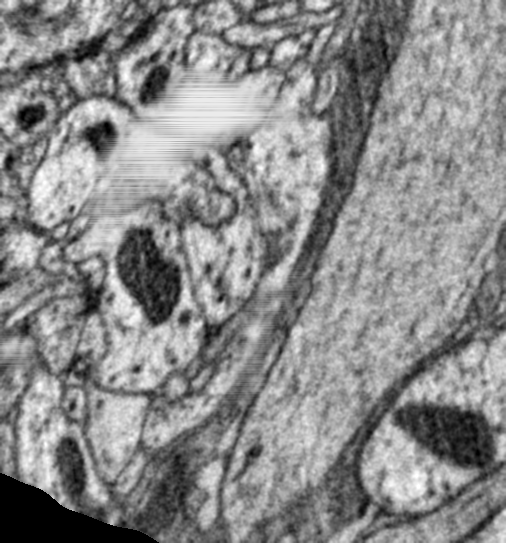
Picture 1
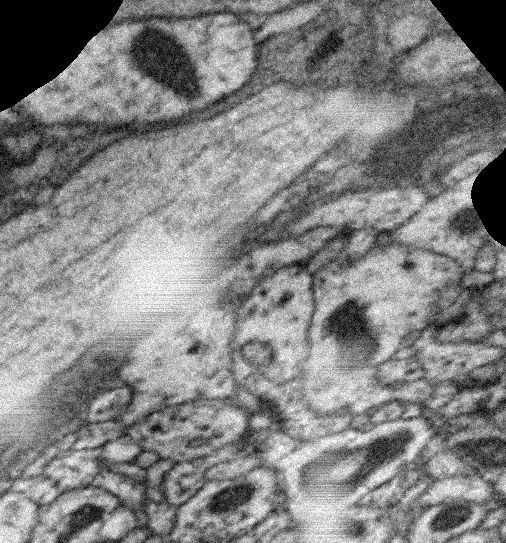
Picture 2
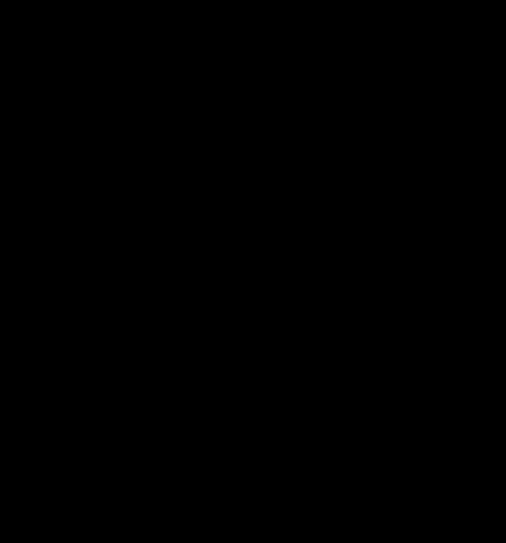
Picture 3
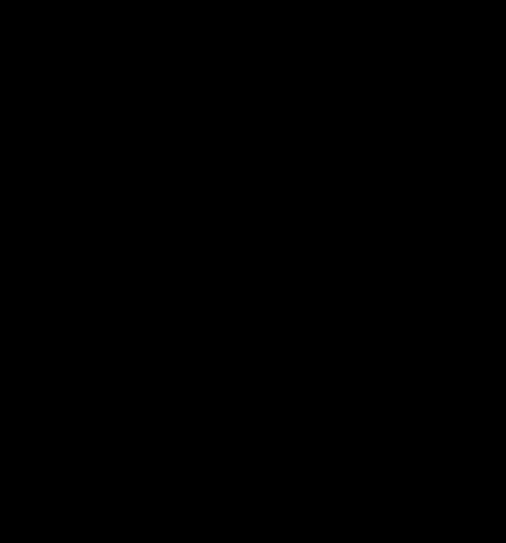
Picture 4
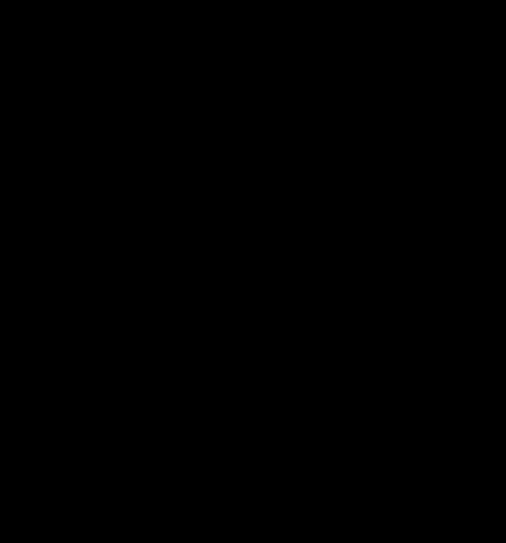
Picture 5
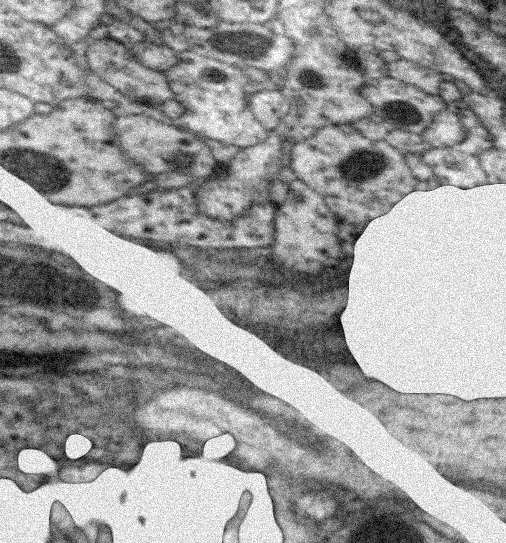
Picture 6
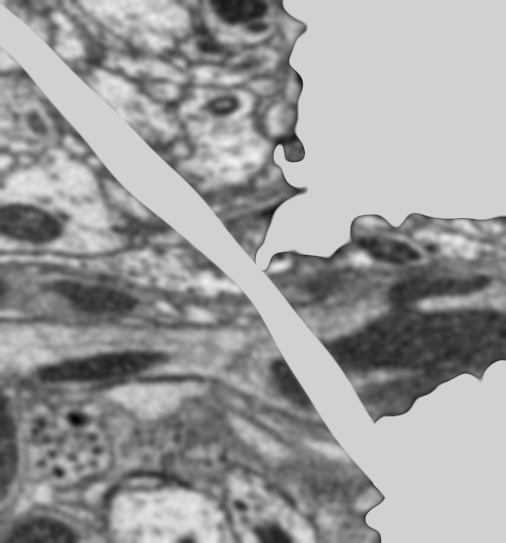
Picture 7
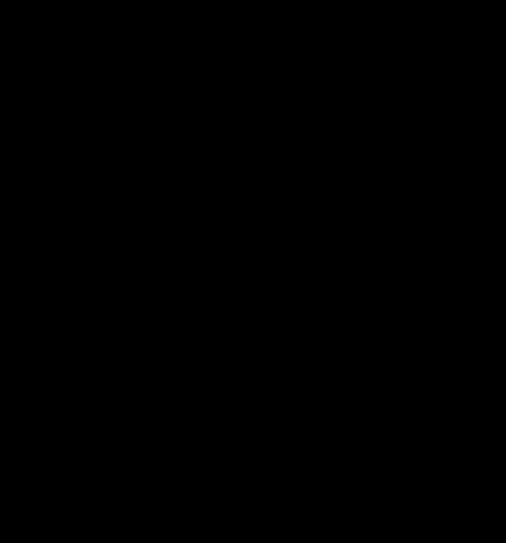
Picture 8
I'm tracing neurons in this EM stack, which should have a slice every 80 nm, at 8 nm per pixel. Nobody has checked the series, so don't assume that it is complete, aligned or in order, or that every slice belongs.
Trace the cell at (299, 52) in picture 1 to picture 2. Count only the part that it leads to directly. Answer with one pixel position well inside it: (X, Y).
(77, 469)

